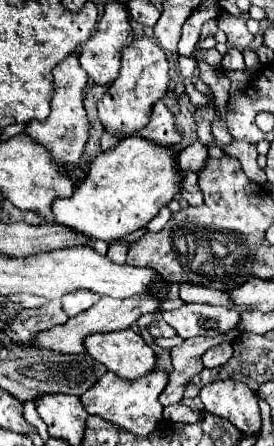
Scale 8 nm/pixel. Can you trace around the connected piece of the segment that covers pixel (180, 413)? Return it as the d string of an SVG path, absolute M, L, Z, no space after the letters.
M181 403L163 409L163 417L167 421L179 421L179 423L197 423L203 419L203 415L205 411L193 411L191 407L185 407Z

